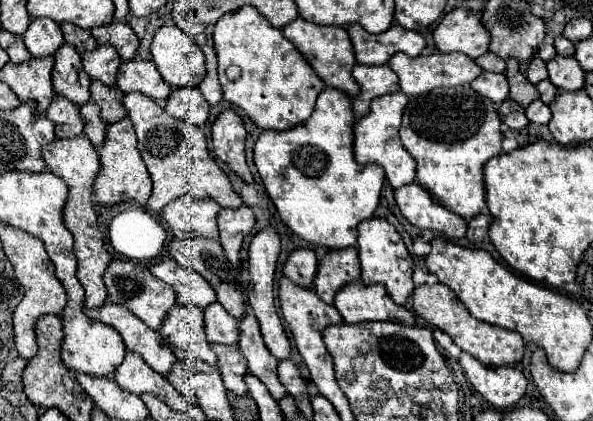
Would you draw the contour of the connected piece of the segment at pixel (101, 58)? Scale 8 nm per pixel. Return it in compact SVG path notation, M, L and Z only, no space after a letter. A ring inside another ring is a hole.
M99 45L95 51L83 51L81 63L91 79L99 79L109 87L115 87L115 75L121 65L121 57L115 47Z

